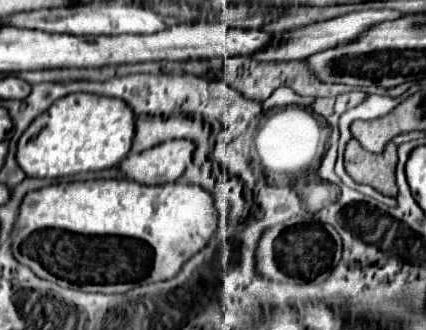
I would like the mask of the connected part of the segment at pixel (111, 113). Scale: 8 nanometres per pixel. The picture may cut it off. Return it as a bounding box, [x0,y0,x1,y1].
[17,94,133,178]

